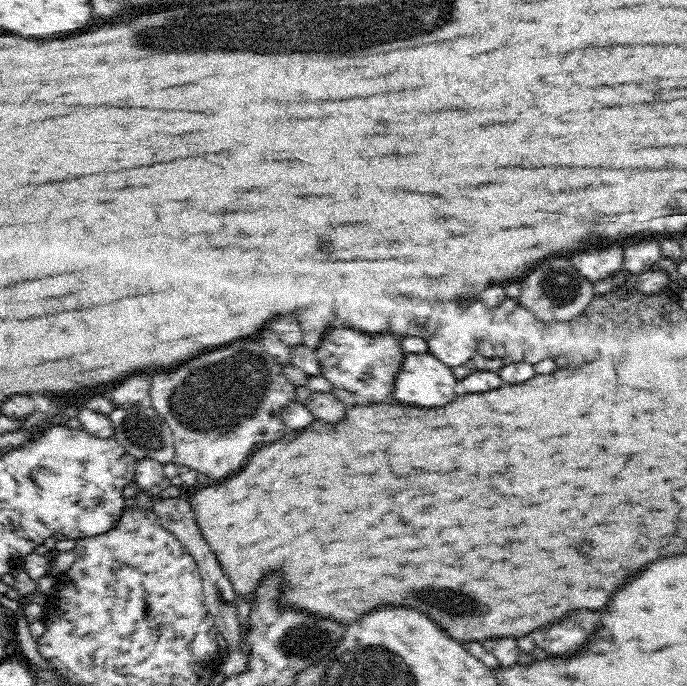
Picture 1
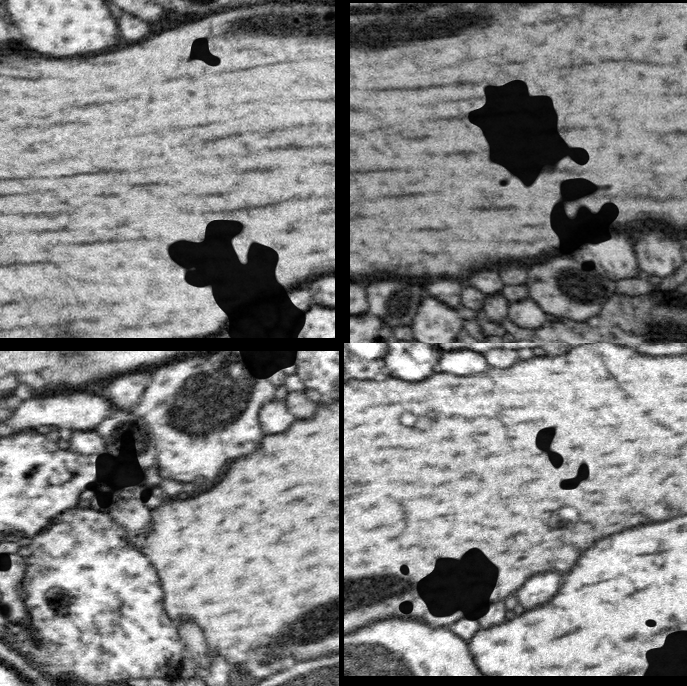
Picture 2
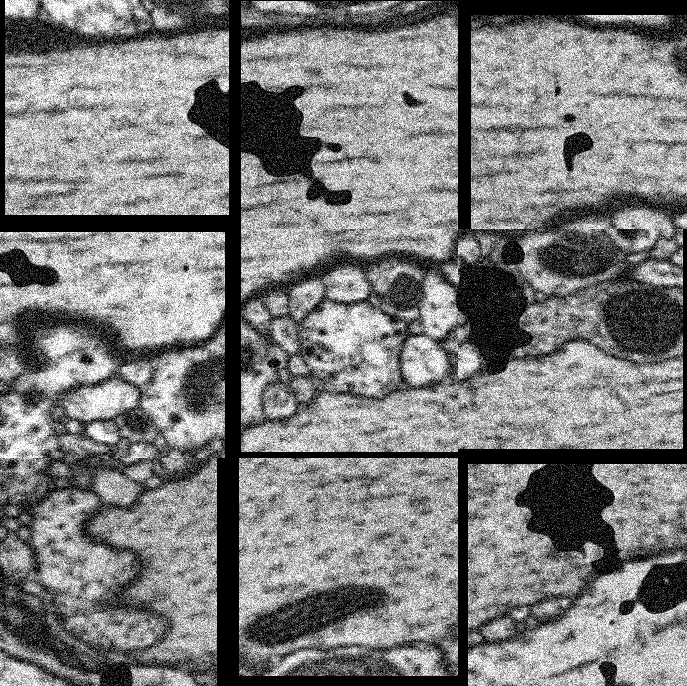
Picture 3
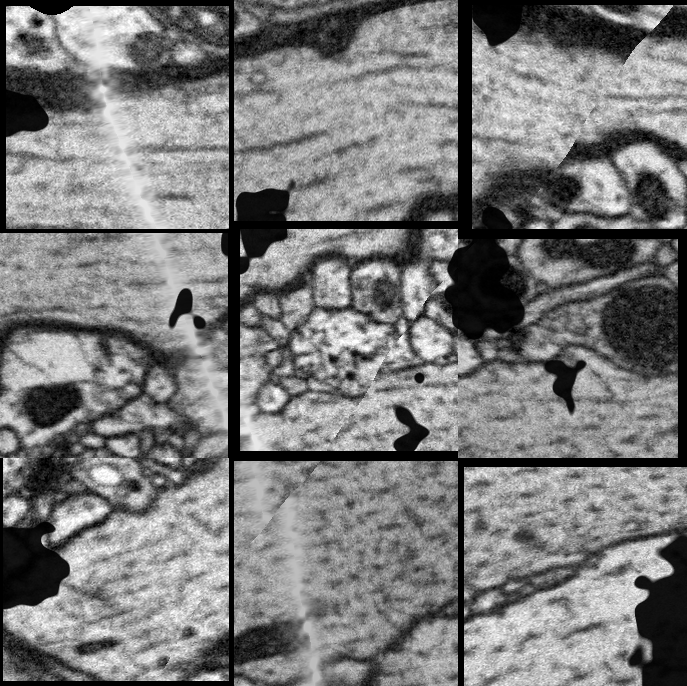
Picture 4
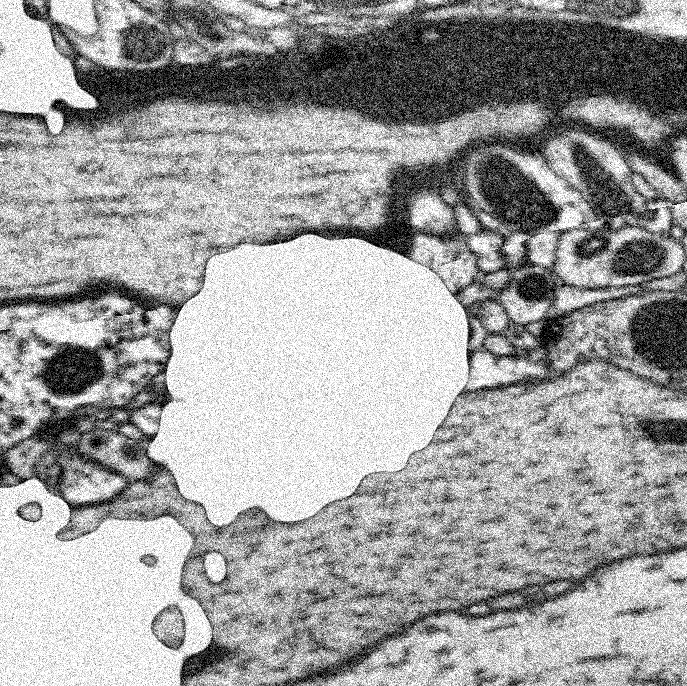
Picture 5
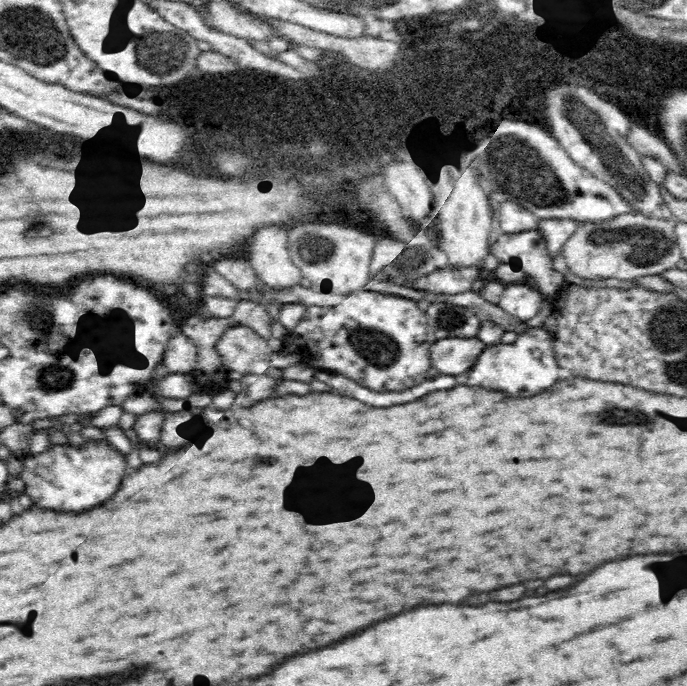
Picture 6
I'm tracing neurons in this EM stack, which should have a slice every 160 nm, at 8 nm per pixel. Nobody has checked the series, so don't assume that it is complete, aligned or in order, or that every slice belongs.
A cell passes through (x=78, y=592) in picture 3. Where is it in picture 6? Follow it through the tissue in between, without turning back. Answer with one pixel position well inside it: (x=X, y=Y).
(x=67, y=479)

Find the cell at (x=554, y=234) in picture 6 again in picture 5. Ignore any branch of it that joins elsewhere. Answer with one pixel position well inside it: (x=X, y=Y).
(x=540, y=243)

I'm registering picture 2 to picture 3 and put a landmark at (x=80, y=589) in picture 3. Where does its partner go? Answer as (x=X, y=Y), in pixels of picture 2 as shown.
(x=79, y=596)

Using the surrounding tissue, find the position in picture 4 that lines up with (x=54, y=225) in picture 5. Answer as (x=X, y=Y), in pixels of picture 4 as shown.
(x=49, y=252)

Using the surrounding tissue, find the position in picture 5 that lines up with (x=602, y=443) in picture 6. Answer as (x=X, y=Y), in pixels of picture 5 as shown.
(x=605, y=450)

